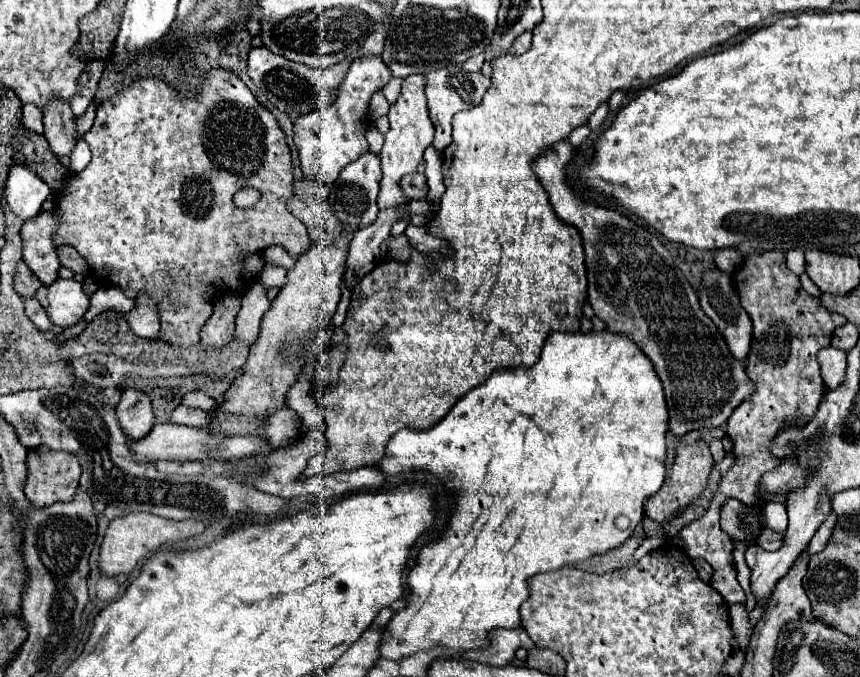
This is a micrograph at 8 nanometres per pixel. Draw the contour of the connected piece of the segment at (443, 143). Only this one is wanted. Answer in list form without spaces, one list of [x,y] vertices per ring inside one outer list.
[[[451,64],[447,68],[435,70],[435,72],[427,72],[427,86],[425,86],[425,96],[427,96],[427,108],[429,108],[429,116],[431,122],[435,126],[435,140],[433,140],[433,148],[443,152],[443,148],[447,148],[447,144],[451,144],[451,120],[457,112],[461,110],[469,110],[473,106],[477,106],[483,100],[483,94],[487,92],[491,80],[489,76],[481,74],[481,72],[465,72],[459,64]]]

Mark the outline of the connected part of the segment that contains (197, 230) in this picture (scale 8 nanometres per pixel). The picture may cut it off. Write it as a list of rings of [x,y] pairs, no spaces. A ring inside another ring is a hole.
[[[215,68],[209,70],[203,78],[201,84],[197,86],[197,90],[175,90],[173,86],[169,86],[165,80],[159,78],[141,78],[131,82],[129,86],[125,86],[121,92],[117,92],[111,100],[103,102],[97,108],[97,118],[93,128],[83,136],[83,140],[89,144],[91,148],[91,162],[85,170],[81,170],[79,174],[67,174],[63,180],[63,186],[57,190],[57,210],[59,210],[59,224],[55,234],[51,236],[55,248],[63,246],[63,244],[71,244],[75,246],[75,250],[85,258],[85,262],[89,264],[89,276],[97,286],[105,286],[105,288],[121,288],[127,298],[137,298],[139,294],[147,294],[149,298],[155,300],[155,304],[159,306],[159,320],[161,320],[161,332],[157,336],[157,340],[161,342],[169,342],[169,344],[177,344],[177,346],[193,346],[199,342],[199,330],[203,328],[203,324],[207,322],[207,318],[213,314],[213,304],[209,304],[207,300],[207,288],[213,286],[215,290],[229,290],[229,292],[237,292],[241,294],[243,288],[251,286],[253,282],[257,282],[255,278],[245,276],[243,272],[243,262],[249,254],[261,254],[265,248],[269,246],[283,246],[291,256],[301,256],[303,252],[309,250],[311,246],[311,238],[307,228],[303,226],[301,220],[297,220],[287,208],[285,202],[289,196],[293,196],[293,164],[291,164],[291,154],[289,154],[289,146],[285,142],[285,132],[281,130],[281,126],[277,124],[275,116],[257,102],[257,98],[253,96],[253,92],[243,84],[243,80],[239,76],[235,76],[231,70],[225,68]],[[241,188],[255,188],[261,192],[261,198],[255,206],[251,208],[239,208],[233,202],[233,196],[237,190]]]

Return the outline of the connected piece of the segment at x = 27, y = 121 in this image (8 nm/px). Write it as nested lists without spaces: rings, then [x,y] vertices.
[[[25,104],[23,106],[23,126],[27,130],[43,134],[43,112],[39,112],[39,108],[35,108],[33,104]]]

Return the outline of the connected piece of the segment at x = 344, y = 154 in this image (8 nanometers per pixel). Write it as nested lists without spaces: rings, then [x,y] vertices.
[[[381,56],[357,58],[339,86],[337,100],[329,108],[309,112],[295,122],[293,142],[299,150],[301,170],[305,176],[315,178],[323,184],[333,184],[345,164],[357,160],[369,150],[369,144],[365,140],[365,130],[369,126],[369,100],[391,78],[391,70],[387,68],[387,64],[383,64]]]

